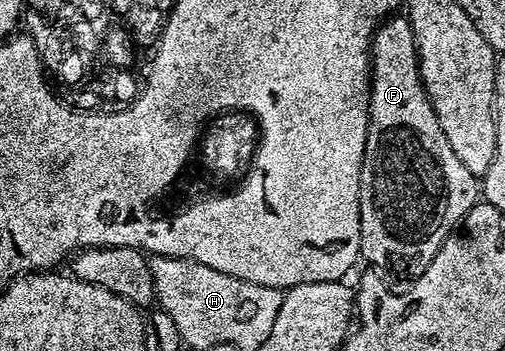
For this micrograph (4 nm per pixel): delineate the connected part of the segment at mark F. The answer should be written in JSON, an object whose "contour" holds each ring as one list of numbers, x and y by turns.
{"contour":[[390,16,378,26,369,43,369,123,367,124,367,140,363,152,363,164,361,165,361,187,359,188,359,208,361,209,361,253,362,259,369,261,368,265,382,275,390,274,393,278,402,278,405,284,417,281,423,272,427,272,427,264,435,260,435,252,439,252,441,245,448,240,449,235,454,233,464,222,467,212,479,201,479,180,476,175,467,172,451,152,451,144,447,144,447,136,443,136,443,128,439,128,439,120,433,111,433,103,425,92,425,86,421,83,421,69,417,64,417,45,413,36,413,29,408,18,404,16]]}

